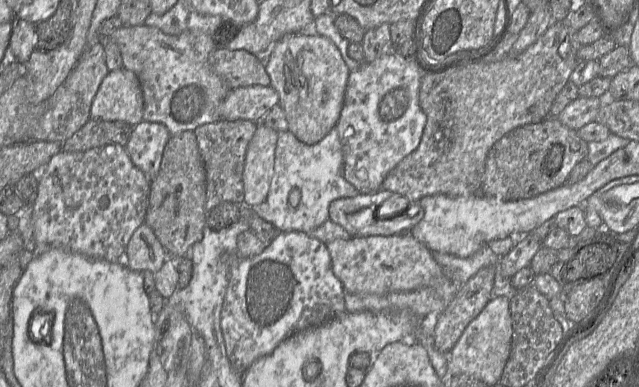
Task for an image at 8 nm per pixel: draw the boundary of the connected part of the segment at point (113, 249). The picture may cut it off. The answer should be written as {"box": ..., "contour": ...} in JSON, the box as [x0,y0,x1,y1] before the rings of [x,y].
{"box":[30,145,150,262],"contour":[[[107,145],[81,152],[62,150],[50,159],[38,175],[37,197],[30,205],[37,254],[58,247],[91,259],[124,262],[131,236],[145,223],[150,193],[150,180],[133,164],[126,149],[120,145]]]}

